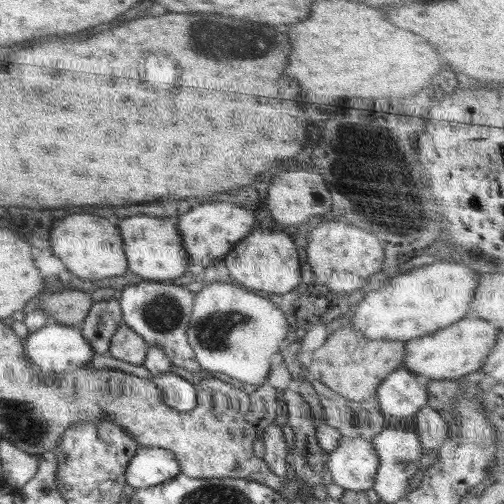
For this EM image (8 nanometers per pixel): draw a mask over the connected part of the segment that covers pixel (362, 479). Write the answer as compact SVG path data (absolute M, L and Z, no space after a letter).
M343 436L338 446L329 452L327 467L334 485L341 486L345 490L360 492L373 488L379 462L380 459L370 440Z

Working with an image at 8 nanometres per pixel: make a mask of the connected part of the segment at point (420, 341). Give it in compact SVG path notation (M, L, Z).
M467 316L436 332L405 341L403 365L422 380L462 378L466 374L479 370L485 358L489 356L500 331L501 327L494 326L494 323L489 320Z

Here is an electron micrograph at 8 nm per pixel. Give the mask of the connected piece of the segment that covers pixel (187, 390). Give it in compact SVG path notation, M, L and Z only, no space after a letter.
M175 373L159 374L152 379L161 390L162 402L174 410L188 412L200 401L197 398L196 385Z

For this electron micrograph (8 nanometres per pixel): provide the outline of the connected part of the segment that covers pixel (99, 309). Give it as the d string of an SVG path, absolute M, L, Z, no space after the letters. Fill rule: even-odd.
M118 300L95 302L80 324L82 338L96 354L107 354L112 335L124 324Z

